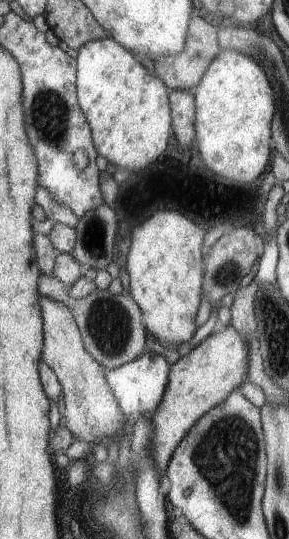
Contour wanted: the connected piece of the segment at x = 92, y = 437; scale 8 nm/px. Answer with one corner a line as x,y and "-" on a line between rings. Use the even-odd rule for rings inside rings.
38,294
43,322
43,344
41,362
55,373
63,393
64,425
71,431
75,441
89,444
108,442
123,432
125,416
120,411
114,394
104,377
104,368
94,362
93,357
83,348
81,335
71,311
63,303

